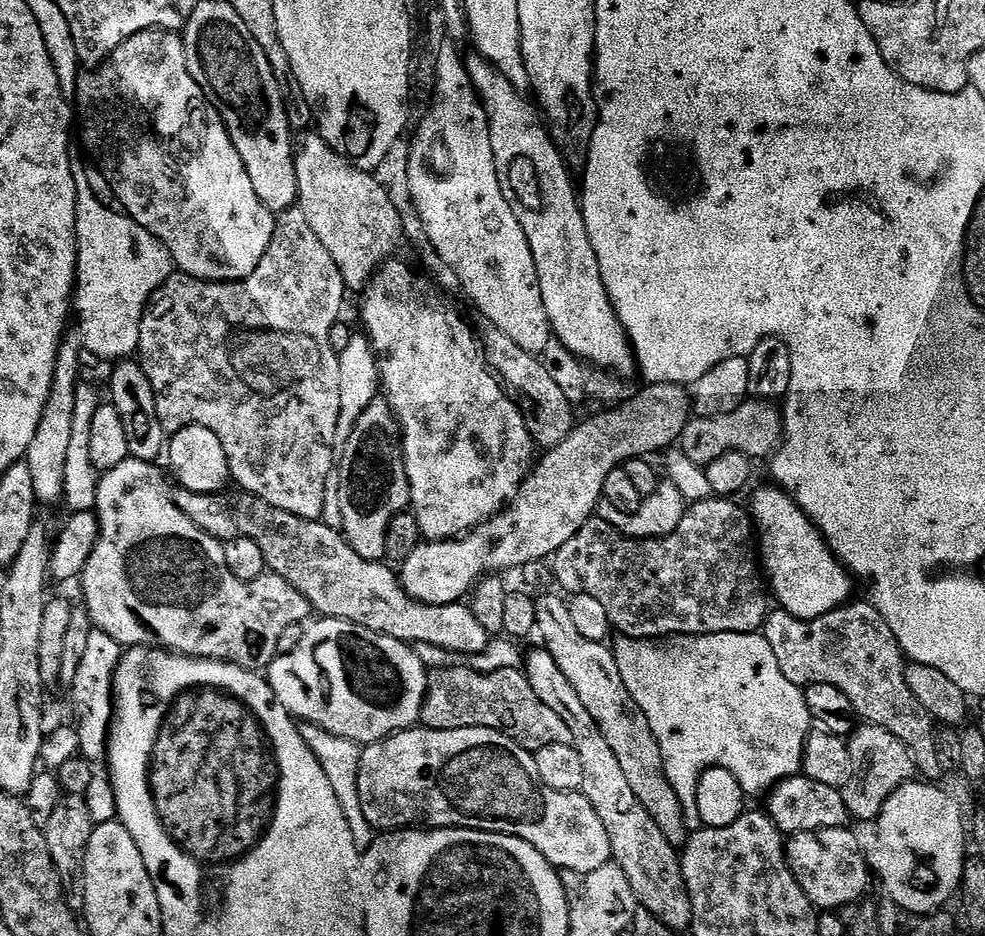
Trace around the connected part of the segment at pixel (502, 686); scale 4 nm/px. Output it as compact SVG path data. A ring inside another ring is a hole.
M467 666L461 668L440 668L428 677L428 692L424 695L424 705L420 710L419 723L425 728L434 730L458 730L459 728L492 728L527 750L542 746L559 744L569 739L568 727L550 706L543 704L534 694L528 677L519 667L498 670L497 672L476 672Z

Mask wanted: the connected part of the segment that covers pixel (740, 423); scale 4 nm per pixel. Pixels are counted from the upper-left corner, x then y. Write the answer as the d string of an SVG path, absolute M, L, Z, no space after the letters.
M752 398L740 404L738 410L730 410L730 414L689 419L678 441L678 448L684 451L683 459L692 464L706 466L714 462L714 458L722 458L722 454L727 452L740 452L749 458L771 457L779 447L784 430L781 409L776 407L775 403Z

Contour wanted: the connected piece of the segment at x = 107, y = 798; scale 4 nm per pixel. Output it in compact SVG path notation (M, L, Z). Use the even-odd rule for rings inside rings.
M93 629L88 637L87 647L85 649L85 653L83 653L80 666L78 666L76 678L70 686L73 702L72 714L74 716L74 719L72 719L72 725L78 736L78 751L84 759L93 766L90 784L88 784L87 789L83 794L83 798L89 807L90 818L93 825L104 824L107 821L117 819L116 795L114 794L111 776L105 762L107 761L108 734L111 729L111 722L114 718L115 672L120 662L121 655L122 646L117 643L116 640L110 638L110 636L104 631Z

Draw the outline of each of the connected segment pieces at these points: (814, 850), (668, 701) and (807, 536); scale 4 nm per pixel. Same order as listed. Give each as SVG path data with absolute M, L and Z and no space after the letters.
M848 828L818 830L817 832L797 832L786 840L788 865L806 898L817 909L840 908L843 904L855 905L868 888L870 864L860 853L860 844Z
M759 631L727 632L726 634L706 634L705 636L665 636L658 640L633 640L631 636L620 636L614 644L614 655L620 680L630 694L633 705L642 713L642 719L656 740L656 749L660 752L660 764L664 768L664 777L668 785L676 793L677 800L685 807L693 807L696 800L696 787L702 775L708 768L730 770L734 778L738 778L738 786L742 786L745 797L763 797L775 784L799 776L804 762L804 744L808 741L808 733L813 731L814 721L806 706L804 688L790 682L778 666L778 658L774 658L774 650L770 650L770 642Z
M771 487L758 489L750 507L763 575L770 581L771 595L783 611L799 620L822 618L822 614L830 614L853 599L853 577L833 556L823 536L813 528L795 500L783 488Z

